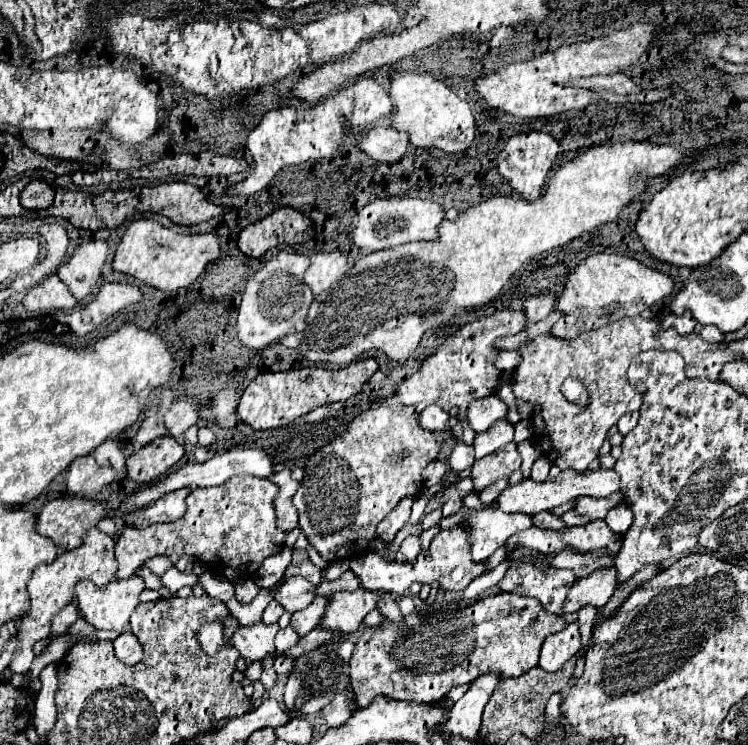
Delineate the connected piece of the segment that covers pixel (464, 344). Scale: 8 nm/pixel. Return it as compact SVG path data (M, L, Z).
M495 311L489 317L477 319L473 323L467 323L461 327L455 335L447 337L437 351L423 361L417 373L407 377L399 391L399 401L403 405L415 405L417 413L421 413L429 403L439 405L441 409L449 411L451 407L459 407L459 415L465 419L465 411L469 401L481 399L487 395L497 393L499 387L499 371L495 369L495 357L499 355L491 343L501 335L515 335L525 327L523 311Z

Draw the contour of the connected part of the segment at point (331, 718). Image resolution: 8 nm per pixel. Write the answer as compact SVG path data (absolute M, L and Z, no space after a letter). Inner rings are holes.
M347 687L341 693L337 693L333 697L333 701L321 711L323 717L325 717L325 725L329 729L341 727L347 721L347 717L351 715L351 703L353 703L353 691L351 691L351 687Z

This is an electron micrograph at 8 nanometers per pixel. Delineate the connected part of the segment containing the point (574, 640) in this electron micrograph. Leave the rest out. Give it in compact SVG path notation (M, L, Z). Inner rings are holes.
M571 623L563 631L553 633L543 641L539 667L545 669L547 673L559 671L579 651L579 645L581 645L579 627L577 623Z

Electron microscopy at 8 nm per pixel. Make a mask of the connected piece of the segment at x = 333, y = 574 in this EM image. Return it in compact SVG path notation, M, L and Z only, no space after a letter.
M348 558L338 559L331 565L326 572L323 573L323 578L333 580L339 578L349 569L350 560Z

